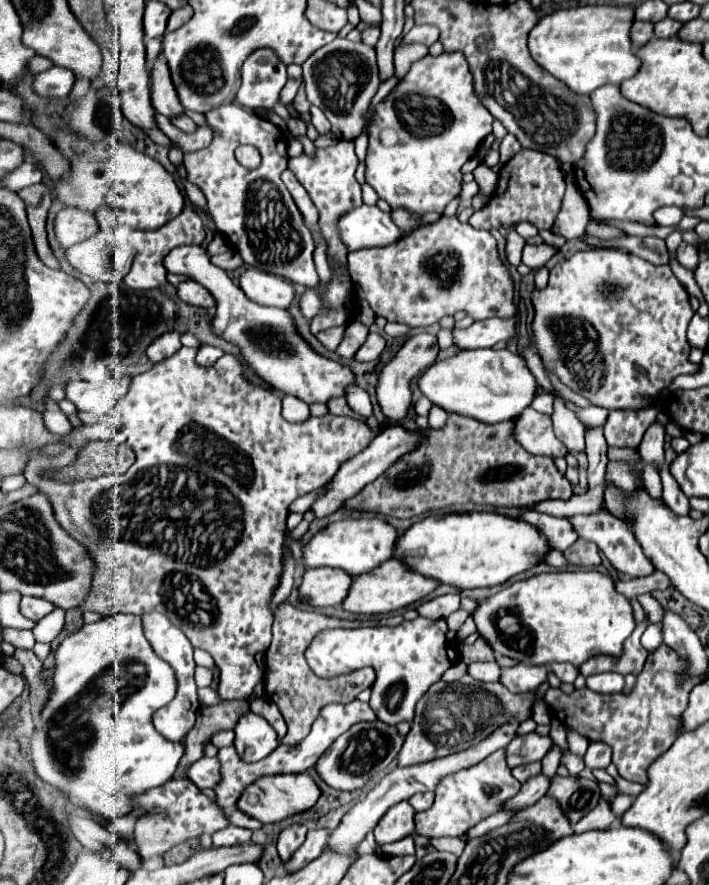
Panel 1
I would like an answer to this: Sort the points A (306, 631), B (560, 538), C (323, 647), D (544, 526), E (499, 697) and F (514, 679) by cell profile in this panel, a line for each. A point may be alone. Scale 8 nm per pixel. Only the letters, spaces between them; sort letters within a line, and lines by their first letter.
A
B D
C
E
F

